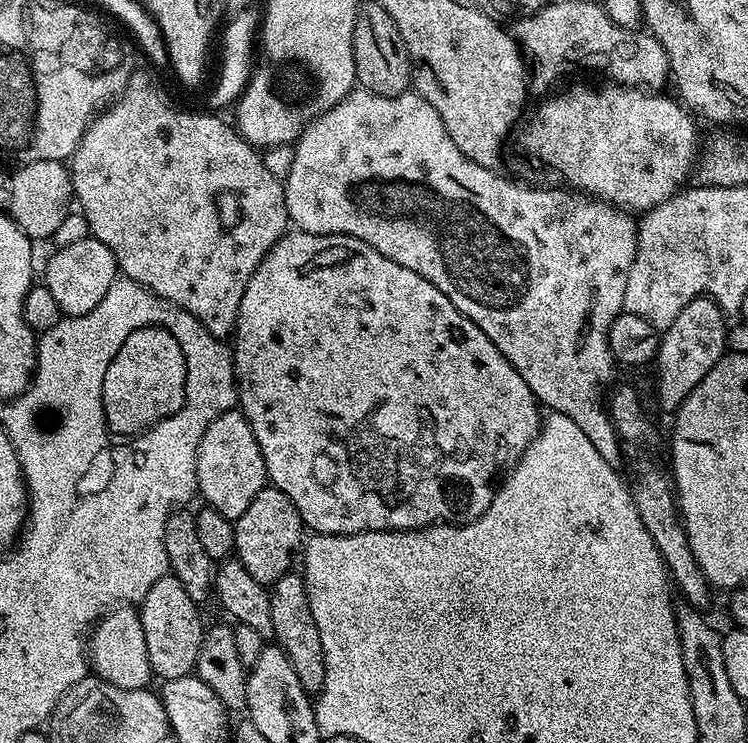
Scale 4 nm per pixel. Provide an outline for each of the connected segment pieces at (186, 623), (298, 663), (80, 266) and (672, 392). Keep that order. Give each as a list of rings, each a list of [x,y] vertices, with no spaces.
[[[171,574],[158,578],[158,582],[154,582],[143,600],[139,601],[138,611],[153,673],[164,682],[193,675],[206,624],[200,621],[201,609],[190,598],[190,594],[186,594],[186,586],[182,586],[182,582],[178,582],[178,578]]]
[[[289,570],[270,588],[270,632],[275,643],[290,658],[298,682],[310,694],[319,693],[326,680],[326,662],[322,650],[322,634],[318,634],[318,622],[314,622],[314,613],[310,610],[310,598],[306,594],[306,582],[299,571]]]
[[[91,238],[82,242],[74,242],[74,246],[56,248],[44,268],[42,283],[48,287],[50,294],[58,302],[61,313],[65,317],[85,316],[106,298],[106,290],[118,279],[116,259],[105,244]]]
[[[699,296],[682,310],[678,310],[678,318],[668,328],[663,329],[660,337],[660,349],[656,351],[654,369],[656,368],[656,400],[668,411],[668,414],[675,413],[676,409],[710,374],[710,370],[726,354],[728,348],[729,321],[724,321],[726,314],[709,296]]]

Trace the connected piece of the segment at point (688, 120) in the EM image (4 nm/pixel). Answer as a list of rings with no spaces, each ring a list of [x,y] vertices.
[[[576,82],[568,88],[568,92],[564,92],[561,96],[552,96],[549,100],[544,100],[532,113],[529,111],[523,117],[524,125],[519,125],[518,136],[520,132],[520,148],[528,156],[533,156],[540,164],[545,164],[552,172],[557,172],[561,176],[563,183],[569,189],[579,190],[589,196],[595,196],[598,200],[607,200],[609,204],[616,208],[622,208],[629,214],[643,214],[657,208],[659,204],[666,202],[677,192],[681,191],[689,183],[688,175],[693,175],[694,165],[698,160],[698,136],[696,140],[696,124],[693,113],[679,99],[673,98],[671,100],[668,96],[660,96],[664,94],[657,94],[652,90],[645,90],[642,88],[630,88],[626,84],[618,84],[615,82],[608,82],[608,90],[600,96],[594,96],[586,92],[586,82]]]

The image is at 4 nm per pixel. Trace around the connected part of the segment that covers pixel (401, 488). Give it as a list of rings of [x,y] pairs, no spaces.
[[[299,230],[285,232],[284,237],[268,251],[266,258],[262,258],[262,262],[254,270],[254,274],[246,286],[246,294],[242,294],[242,306],[238,310],[234,329],[235,340],[236,344],[231,345],[232,368],[236,372],[239,411],[243,412],[245,418],[250,422],[250,430],[254,430],[254,438],[258,438],[258,446],[262,450],[262,458],[268,471],[269,481],[275,488],[282,490],[282,494],[286,494],[286,498],[290,498],[290,502],[294,502],[305,529],[312,534],[341,536],[342,534],[358,534],[359,532],[408,532],[411,528],[426,528],[430,524],[441,522],[469,524],[470,521],[486,514],[486,510],[496,493],[498,481],[512,471],[512,467],[522,458],[526,446],[530,446],[530,442],[540,433],[541,405],[538,403],[536,395],[530,390],[530,386],[526,386],[526,382],[522,382],[522,374],[518,374],[518,370],[514,370],[514,366],[510,366],[510,362],[502,354],[502,350],[498,350],[498,346],[494,346],[494,342],[490,342],[490,338],[486,338],[486,334],[474,321],[462,315],[454,306],[454,302],[450,302],[450,298],[446,298],[446,294],[442,294],[442,290],[438,290],[438,286],[426,282],[426,278],[422,278],[422,274],[414,274],[414,270],[406,270],[406,266],[398,266],[398,262],[390,262],[390,258],[378,254],[378,250],[374,250],[374,246],[370,246],[353,236],[343,236],[342,234],[323,236]]]

